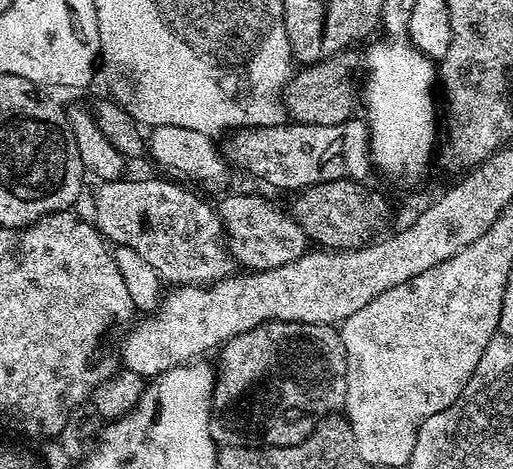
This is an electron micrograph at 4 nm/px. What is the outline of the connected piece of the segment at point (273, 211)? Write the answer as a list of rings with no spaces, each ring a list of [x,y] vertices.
[[[229,195],[221,205],[219,203],[219,214],[230,256],[249,271],[282,267],[298,259],[307,250],[305,230],[294,221],[284,206],[276,207],[261,195]]]

